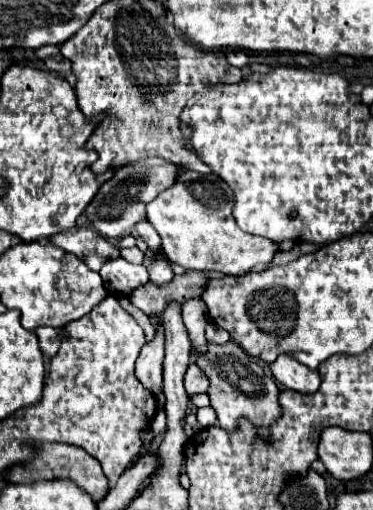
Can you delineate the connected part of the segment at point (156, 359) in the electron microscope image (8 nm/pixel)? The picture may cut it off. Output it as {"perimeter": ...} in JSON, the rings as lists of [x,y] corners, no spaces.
{"perimeter":[[[159,321],[155,337],[149,343],[145,343],[135,363],[139,381],[153,393],[159,393],[163,389],[163,377],[161,377],[163,351],[165,351],[165,333],[163,333],[163,323]]]}

